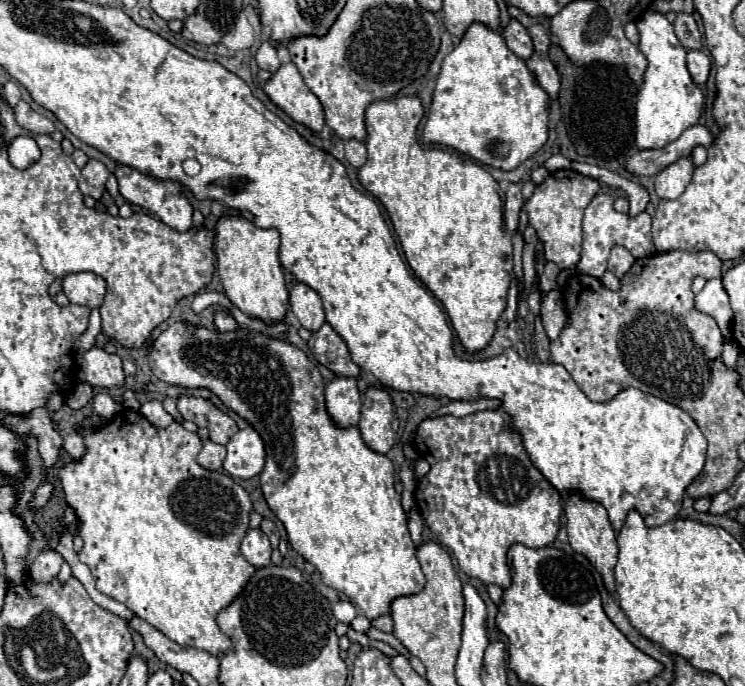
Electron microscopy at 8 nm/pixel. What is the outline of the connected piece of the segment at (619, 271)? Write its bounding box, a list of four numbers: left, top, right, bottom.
[609,246,635,278]

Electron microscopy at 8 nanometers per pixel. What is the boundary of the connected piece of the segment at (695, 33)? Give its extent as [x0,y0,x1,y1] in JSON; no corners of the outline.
[675,14,701,50]

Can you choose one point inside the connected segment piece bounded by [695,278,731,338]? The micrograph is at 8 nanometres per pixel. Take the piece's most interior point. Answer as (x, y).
(712, 300)

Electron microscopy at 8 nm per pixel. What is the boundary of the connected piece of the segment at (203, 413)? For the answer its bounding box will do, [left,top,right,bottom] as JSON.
[177,396,239,444]

